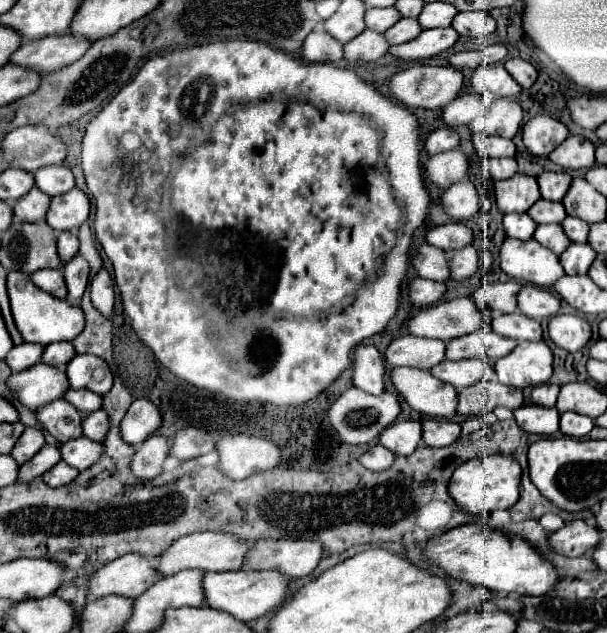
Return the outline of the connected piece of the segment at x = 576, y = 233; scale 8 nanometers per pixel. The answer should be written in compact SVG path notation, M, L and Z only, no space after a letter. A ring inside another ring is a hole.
M566 217L562 221L562 229L566 233L566 237L572 241L572 243L586 243L586 235L590 231L590 225L582 219L576 219L576 217Z

